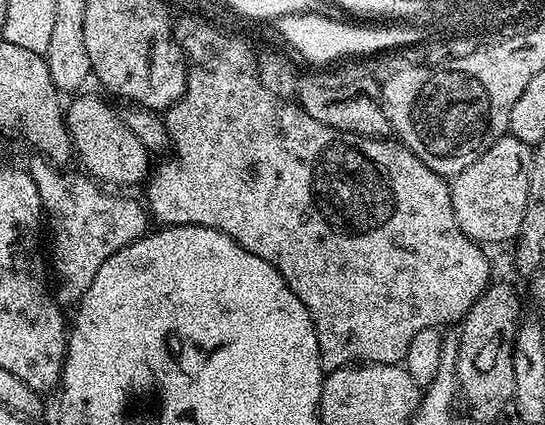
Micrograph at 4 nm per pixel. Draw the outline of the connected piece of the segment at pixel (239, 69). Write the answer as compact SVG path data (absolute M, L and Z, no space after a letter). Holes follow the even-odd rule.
M194 20L181 21L180 32L177 38L175 38L175 41L177 45L206 46L206 48L208 48L208 46L210 46L210 48L216 46L216 52L212 54L212 50L210 50L210 54L208 54L208 52L202 52L202 54L200 54L200 56L202 56L200 64L202 64L204 68L189 67L189 70L187 71L189 79L188 96L184 97L184 100L181 100L180 104L177 104L175 111L167 111L166 115L163 117L164 124L168 128L168 134L171 140L170 148L173 153L176 151L176 157L174 157L173 160L166 161L165 164L158 165L157 168L155 165L154 171L149 175L146 181L146 189L148 188L148 202L146 200L146 208L153 221L161 220L159 223L164 226L171 226L173 224L197 224L198 226L213 228L222 234L226 234L230 239L238 241L250 254L254 254L258 258L270 262L270 266L274 266L274 270L278 270L278 274L282 274L282 278L290 286L290 290L294 290L294 294L300 299L302 306L306 306L306 310L314 322L316 337L318 338L318 350L320 351L320 365L323 366L325 373L333 372L339 368L347 368L349 364L359 364L361 362L366 364L400 364L404 359L406 349L409 348L410 342L414 339L414 334L418 334L418 330L440 328L441 326L445 326L444 324L454 323L453 325L455 325L457 322L463 321L465 314L470 310L470 306L474 306L474 302L478 297L488 289L489 284L493 283L493 261L490 259L490 256L488 258L487 254L484 253L487 251L485 251L481 245L477 244L475 240L470 239L470 237L458 226L456 215L452 209L452 189L449 181L445 179L445 177L440 176L434 170L430 170L421 160L419 160L419 158L417 158L417 156L415 156L414 153L399 142L393 142L388 138L355 136L352 132L343 132L334 126L326 126L322 122L318 122L318 118L310 118L310 114L306 114L305 111L299 111L298 106L293 103L288 103L286 101L277 103L277 100L268 95L267 90L262 90L259 84L256 83L253 67L251 66L253 58L252 56L249 56L249 52L244 48L243 44L238 44L234 40L222 38L222 36L217 35L212 29L205 27L204 24L197 23ZM198 74L202 74L202 76L206 76L206 78L212 76L214 80L210 80L210 78L208 78L208 80L198 80L198 78L196 78Z

